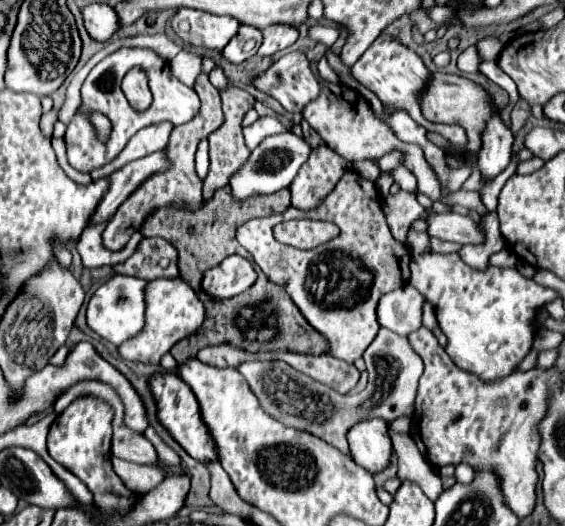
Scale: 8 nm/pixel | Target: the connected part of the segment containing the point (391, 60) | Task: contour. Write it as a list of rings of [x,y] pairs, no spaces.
[[[380,35],[380,39],[376,39],[376,43],[372,43],[372,47],[368,47],[368,51],[364,51],[364,55],[356,61],[356,65],[352,67],[352,75],[366,85],[370,91],[374,91],[382,103],[394,105],[402,111],[406,111],[418,125],[422,125],[426,131],[434,131],[444,135],[452,145],[456,145],[458,149],[464,149],[466,145],[466,131],[460,125],[444,125],[444,123],[430,123],[422,117],[420,113],[420,105],[416,103],[416,93],[420,93],[420,89],[424,89],[430,71],[426,69],[426,65],[422,63],[422,59],[410,51],[408,47],[404,47],[402,43],[398,43],[398,39],[390,37],[390,35]]]

